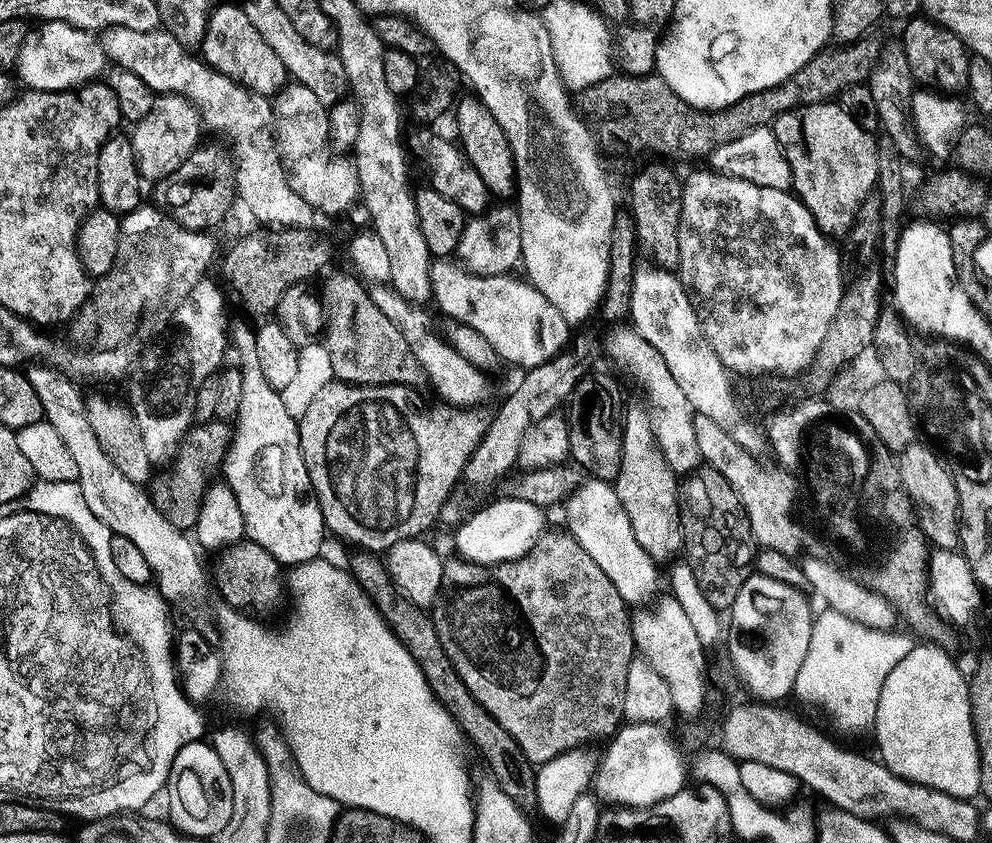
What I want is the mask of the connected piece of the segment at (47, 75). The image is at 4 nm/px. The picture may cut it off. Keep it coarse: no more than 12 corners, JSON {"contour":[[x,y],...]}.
{"contour":[[57,20],[29,35],[18,80],[74,92],[110,68],[93,33]]}

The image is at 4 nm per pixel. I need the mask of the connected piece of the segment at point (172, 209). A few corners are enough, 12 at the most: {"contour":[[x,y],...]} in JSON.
{"contour":[[223,143],[155,185],[155,207],[211,233],[238,204]]}

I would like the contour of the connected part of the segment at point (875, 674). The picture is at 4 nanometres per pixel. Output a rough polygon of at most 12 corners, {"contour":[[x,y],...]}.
{"contour":[[815,617],[795,695],[873,727],[911,635]]}

